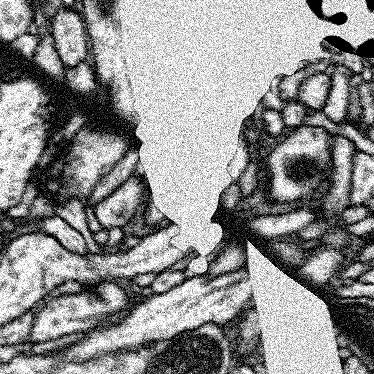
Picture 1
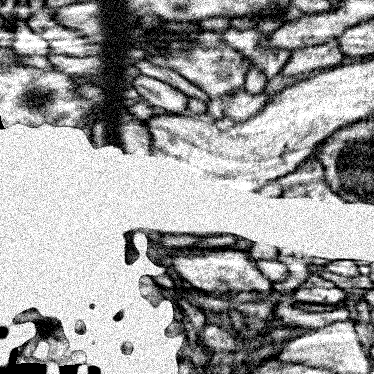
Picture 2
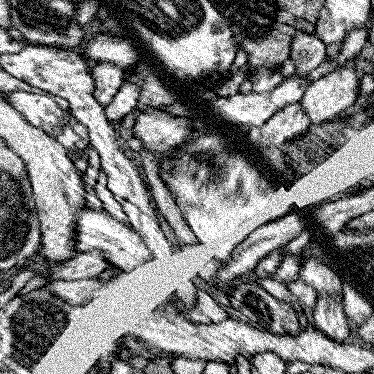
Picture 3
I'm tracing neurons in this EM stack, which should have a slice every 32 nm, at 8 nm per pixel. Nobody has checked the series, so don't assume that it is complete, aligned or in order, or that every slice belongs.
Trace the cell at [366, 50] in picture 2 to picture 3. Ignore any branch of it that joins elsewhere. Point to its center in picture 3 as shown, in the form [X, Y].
[329, 98]

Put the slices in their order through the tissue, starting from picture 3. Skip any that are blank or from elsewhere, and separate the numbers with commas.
3, 1, 2

